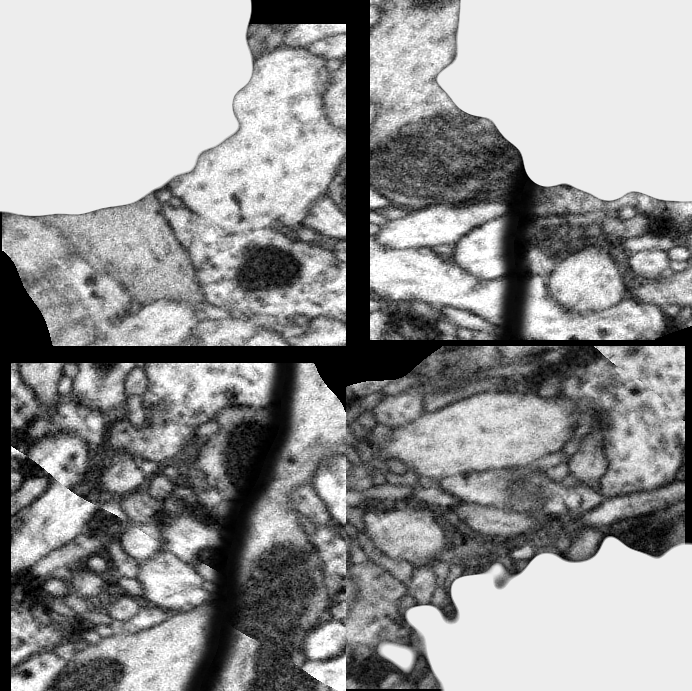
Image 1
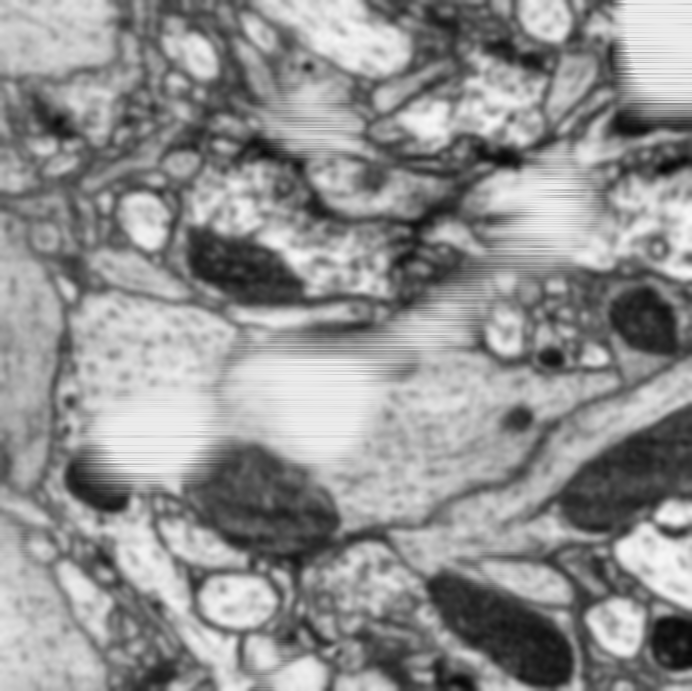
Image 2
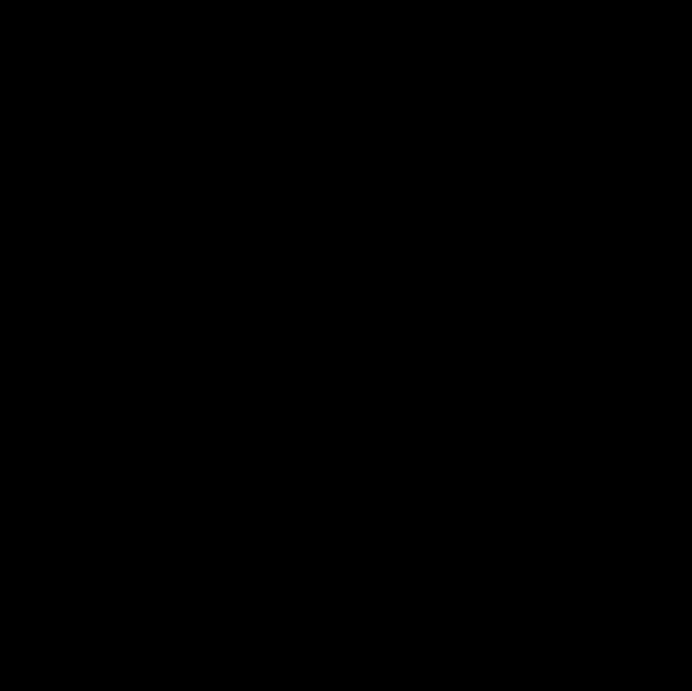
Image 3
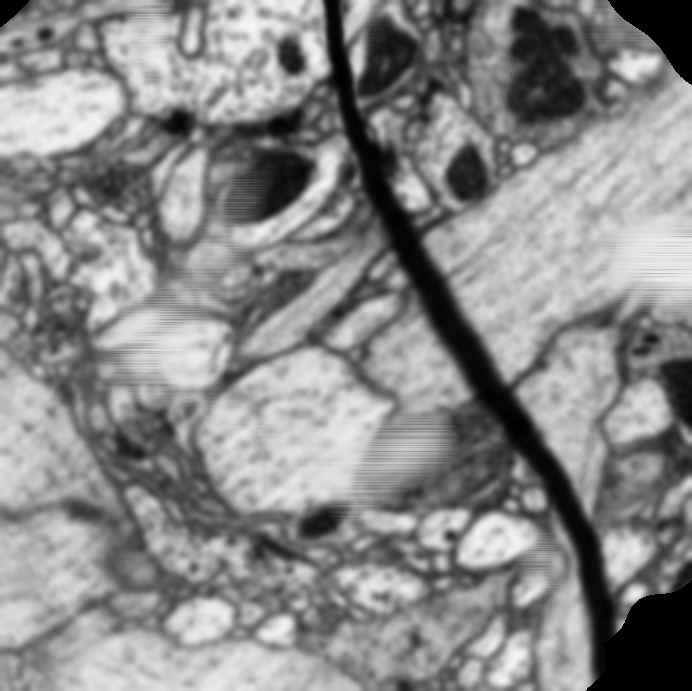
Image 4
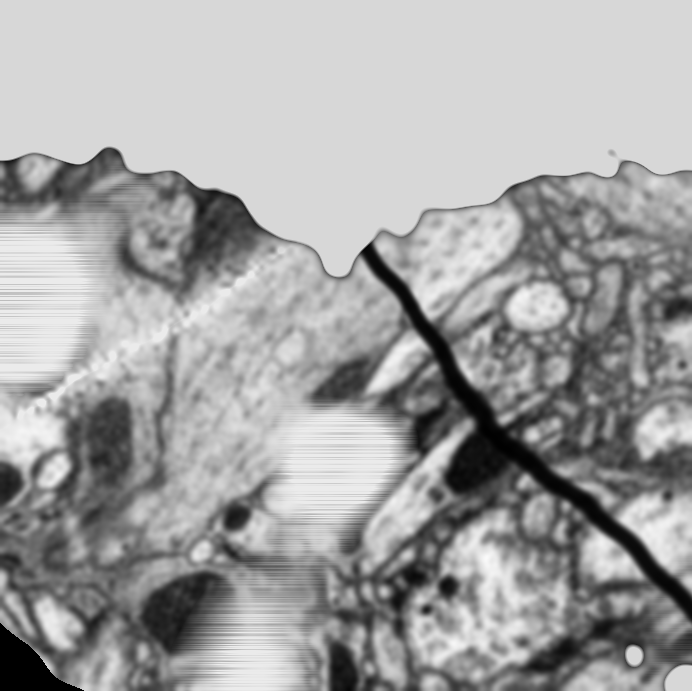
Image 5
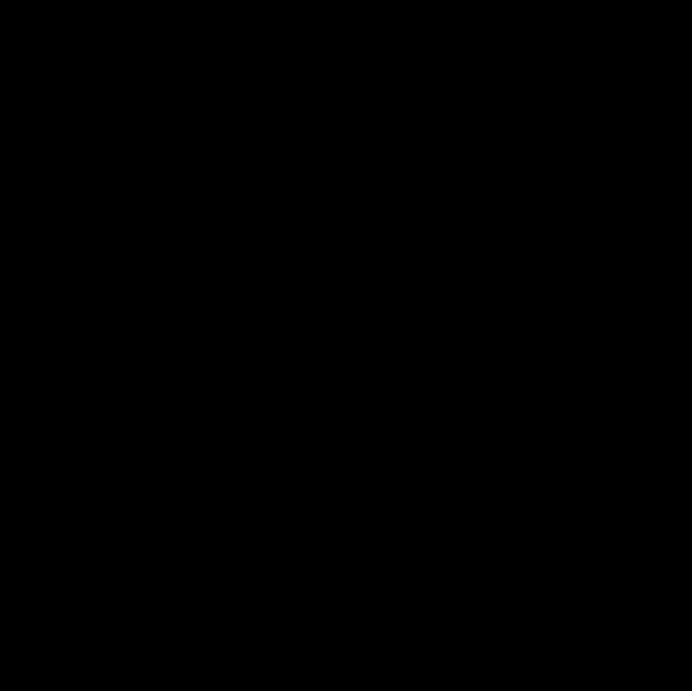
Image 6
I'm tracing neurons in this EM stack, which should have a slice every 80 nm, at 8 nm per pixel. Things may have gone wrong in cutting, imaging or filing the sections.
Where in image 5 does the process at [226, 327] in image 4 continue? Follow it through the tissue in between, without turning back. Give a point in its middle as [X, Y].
[535, 307]

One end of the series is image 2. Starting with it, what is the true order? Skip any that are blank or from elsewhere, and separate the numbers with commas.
2, 1, 5, 4

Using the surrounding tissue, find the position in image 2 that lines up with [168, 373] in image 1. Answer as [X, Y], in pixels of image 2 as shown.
[633, 191]

